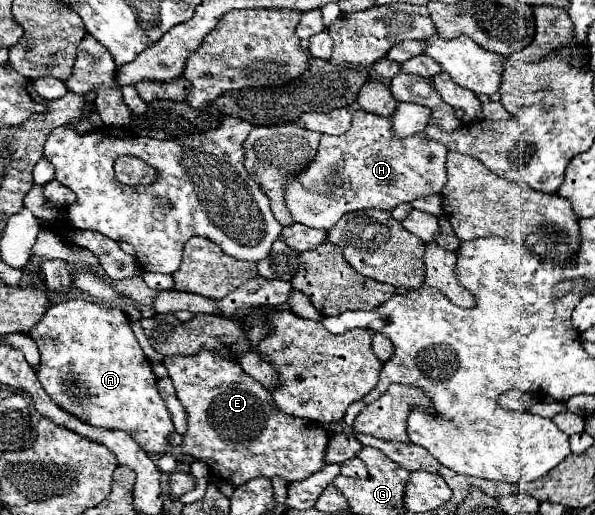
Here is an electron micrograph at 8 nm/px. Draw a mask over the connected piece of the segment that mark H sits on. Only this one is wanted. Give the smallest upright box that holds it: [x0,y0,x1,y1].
[285,110,447,230]

